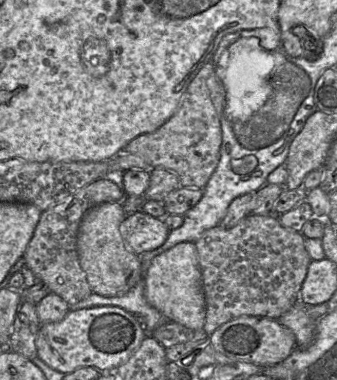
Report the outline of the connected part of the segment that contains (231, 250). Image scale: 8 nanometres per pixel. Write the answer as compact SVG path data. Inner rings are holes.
M250 214L232 228L214 227L205 231L195 241L195 245L206 301L203 329L207 336L211 336L223 324L241 316L278 320L300 302L300 290L311 258L305 248L305 237L302 233L283 227L275 214Z

